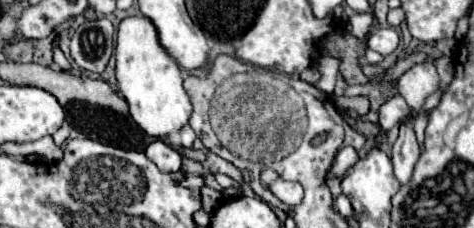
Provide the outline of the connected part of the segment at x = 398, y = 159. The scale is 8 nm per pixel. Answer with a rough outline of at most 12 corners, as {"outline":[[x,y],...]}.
{"outline":[[411,123],[401,133],[391,155],[395,177],[403,185],[413,177],[419,143]]}

